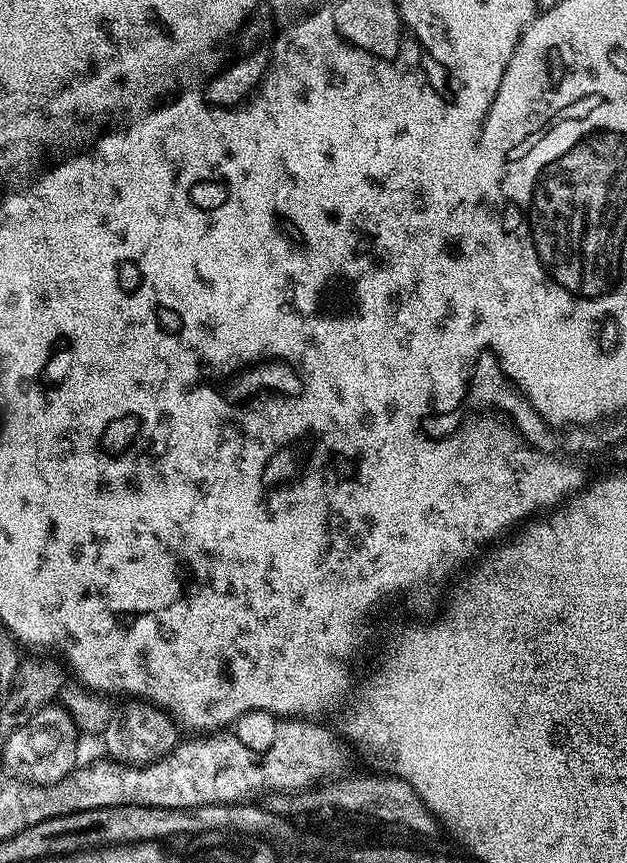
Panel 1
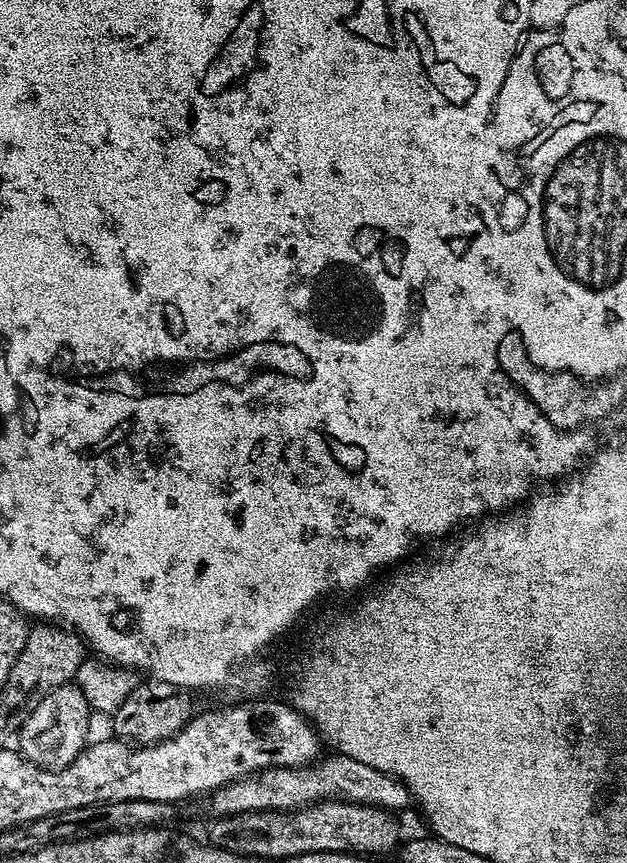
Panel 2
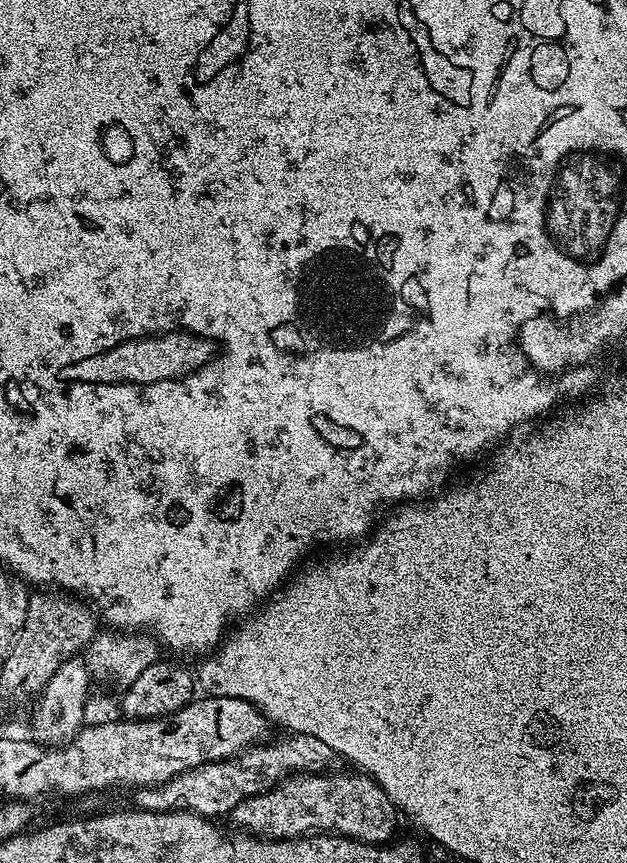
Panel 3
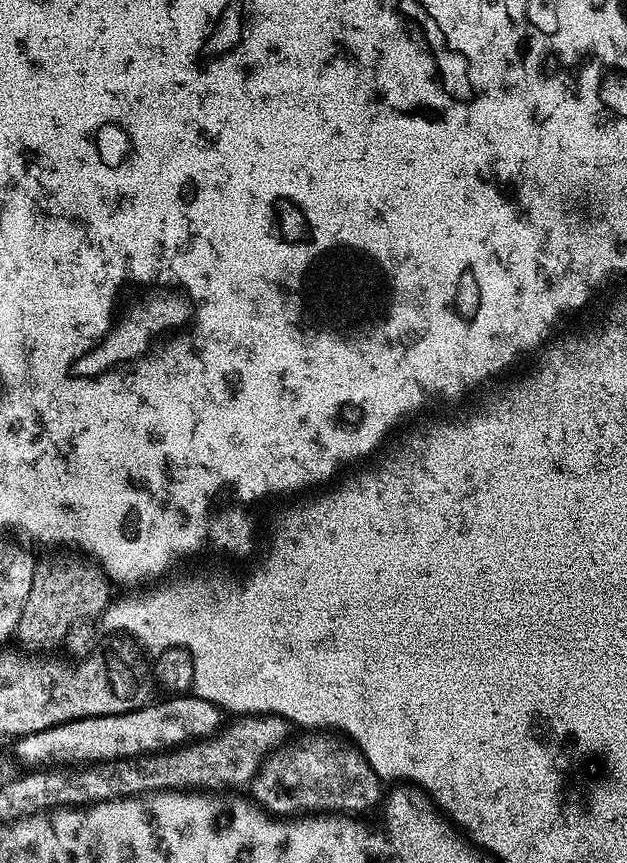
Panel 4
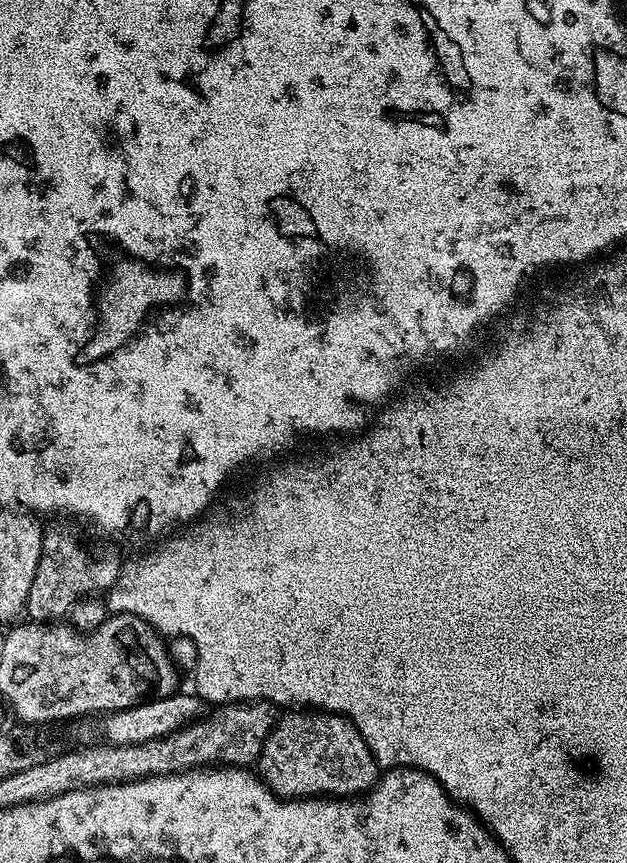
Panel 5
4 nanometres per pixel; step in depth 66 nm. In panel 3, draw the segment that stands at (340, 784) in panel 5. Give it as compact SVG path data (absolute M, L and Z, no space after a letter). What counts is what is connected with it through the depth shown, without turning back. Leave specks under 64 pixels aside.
M348 770L348 771L352 771L352 772L336 772L333 774L333 776L324 776L324 775L328 775L328 774L321 774L320 772L301 772L299 774L285 775L283 777L283 779L281 779L279 781L278 786L273 786L265 791L259 792L256 796L251 796L250 798L246 798L238 806L234 806L231 810L231 813L230 813L230 820L233 820L233 822L236 823L238 827L240 827L237 829L243 830L245 833L261 837L265 840L294 840L297 838L307 838L313 834L335 834L338 836L349 836L350 839L357 840L358 842L362 842L363 844L379 844L381 846L387 845L389 843L389 841L391 841L393 839L393 837L395 837L392 835L394 835L396 832L396 816L398 817L398 809L397 809L396 805L392 803L391 798L386 794L386 790L382 790L382 786L378 783L377 780L372 779L371 776L369 776L359 770Z

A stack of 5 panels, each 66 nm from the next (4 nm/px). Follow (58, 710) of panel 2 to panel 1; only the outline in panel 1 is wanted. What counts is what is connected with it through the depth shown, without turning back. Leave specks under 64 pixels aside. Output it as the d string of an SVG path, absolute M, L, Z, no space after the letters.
M48 705L20 728L13 729L8 736L2 752L3 767L9 775L24 783L48 787L64 780L77 767L80 731L61 705Z

